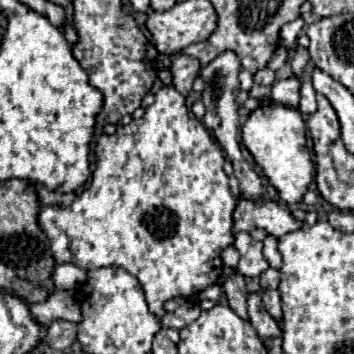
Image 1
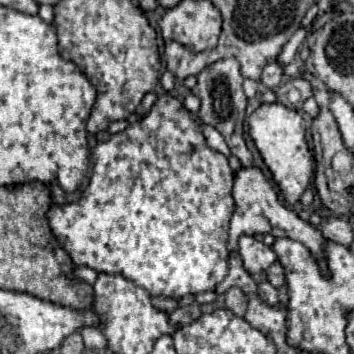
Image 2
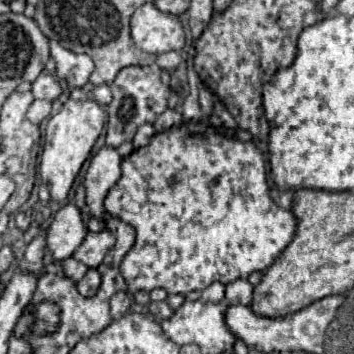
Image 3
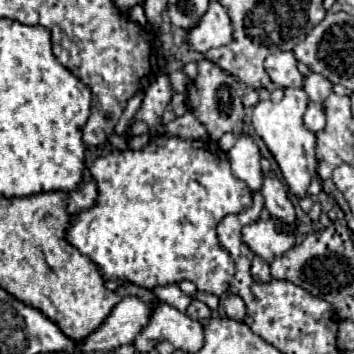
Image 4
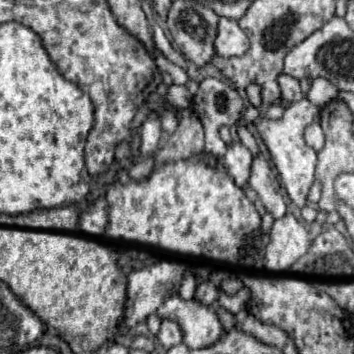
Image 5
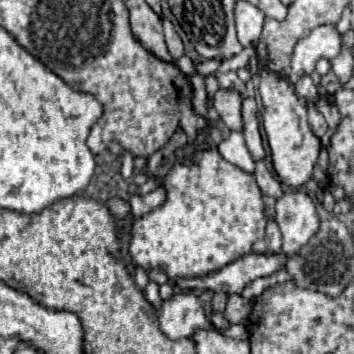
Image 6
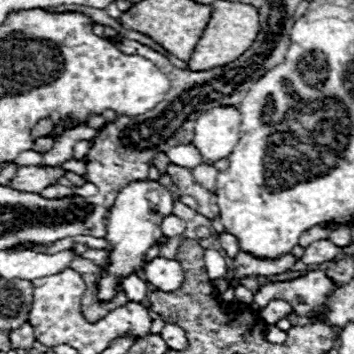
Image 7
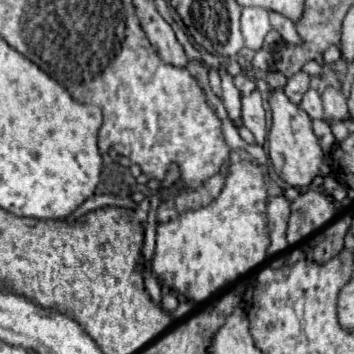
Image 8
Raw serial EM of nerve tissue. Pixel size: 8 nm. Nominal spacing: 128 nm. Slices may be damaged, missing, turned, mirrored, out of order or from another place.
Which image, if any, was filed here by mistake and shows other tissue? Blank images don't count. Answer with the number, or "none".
7

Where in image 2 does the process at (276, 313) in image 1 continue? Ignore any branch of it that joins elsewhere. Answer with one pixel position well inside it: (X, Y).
(270, 295)

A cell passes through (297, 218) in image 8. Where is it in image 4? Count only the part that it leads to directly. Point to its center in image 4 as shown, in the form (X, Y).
(263, 238)

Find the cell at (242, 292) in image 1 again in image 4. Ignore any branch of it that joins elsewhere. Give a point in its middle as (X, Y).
(235, 307)

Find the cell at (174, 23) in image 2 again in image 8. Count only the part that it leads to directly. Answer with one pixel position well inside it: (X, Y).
(256, 22)

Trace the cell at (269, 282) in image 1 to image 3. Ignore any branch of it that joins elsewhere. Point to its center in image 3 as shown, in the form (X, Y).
(74, 270)

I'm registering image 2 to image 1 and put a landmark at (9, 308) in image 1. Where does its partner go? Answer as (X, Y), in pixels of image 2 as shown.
(13, 308)

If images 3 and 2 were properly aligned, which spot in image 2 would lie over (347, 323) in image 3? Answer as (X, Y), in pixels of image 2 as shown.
(6, 323)

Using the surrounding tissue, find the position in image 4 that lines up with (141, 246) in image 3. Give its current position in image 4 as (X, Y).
(212, 246)

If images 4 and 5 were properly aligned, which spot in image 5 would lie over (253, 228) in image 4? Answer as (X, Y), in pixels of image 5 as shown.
(251, 246)

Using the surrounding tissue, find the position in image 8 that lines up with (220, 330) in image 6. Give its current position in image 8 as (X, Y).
(214, 320)

